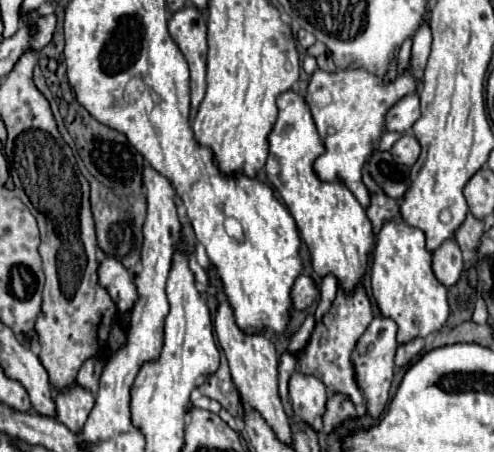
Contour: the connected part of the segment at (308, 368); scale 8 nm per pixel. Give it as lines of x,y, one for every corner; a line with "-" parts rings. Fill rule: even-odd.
359,285
351,295
343,295
343,291
339,289
331,309
315,325
307,347
297,355
299,357
297,371
301,371
303,375
313,375
313,377
321,379
331,395
337,395
337,393
347,395
349,401
359,411
359,415
365,415
365,401
363,401
363,395
361,395
357,383
355,383
355,373
353,373
353,365
351,365
349,357
351,357
351,351
353,351
357,339
369,327
371,319
373,319
373,311
371,311
371,303
365,295
363,285

